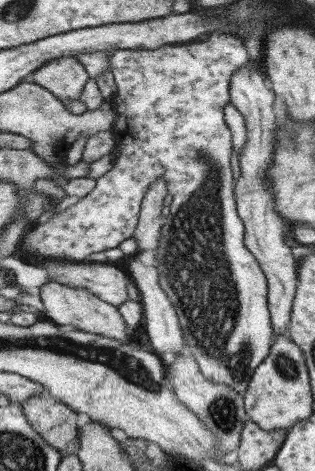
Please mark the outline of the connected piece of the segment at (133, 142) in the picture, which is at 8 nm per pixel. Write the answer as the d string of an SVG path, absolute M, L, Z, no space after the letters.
M221 30L213 31L207 40L201 42L164 44L156 49L119 49L111 52L105 50L74 55L90 79L94 80L104 69L111 70L113 81L117 87L115 93L110 97L113 110L115 111L115 122L111 131L119 143L119 146L116 146L119 149L118 157L114 157L111 168L95 180L96 185L84 197L81 197L69 208L56 212L45 220L42 220L41 223L31 225L24 234L16 252L18 257L24 262L27 262L30 257L34 257L34 259L46 258L48 261L52 258L58 259L58 261L80 262L92 253L116 248L122 243L122 240L132 238L134 229L138 223L138 209L141 199L145 195L149 185L157 179L163 179L166 184L167 195L171 196L171 203L168 205L169 214L163 219L163 225L160 229L160 239L158 239L159 245L154 254L157 263L154 267L157 269L158 287L164 291L164 295L168 297L168 300L174 303L174 311L176 311L178 321L180 321L181 335L186 340L184 341L186 352L196 361L200 373L207 380L215 384L224 384L231 387L241 396L246 389L254 368L260 365L268 356L269 347L274 337L267 308L267 284L265 277L256 264L254 257L246 251L243 243L243 225L237 217L233 196L235 167L232 160L234 159L234 155L231 149L231 135L223 118L223 107L229 102L228 86L230 76L239 67L247 64L247 51L243 40L234 34L229 34Z

